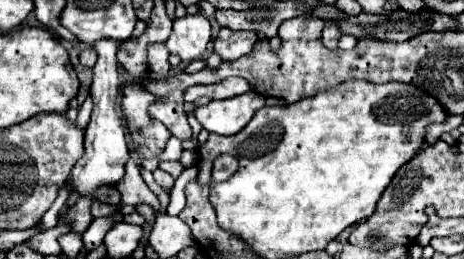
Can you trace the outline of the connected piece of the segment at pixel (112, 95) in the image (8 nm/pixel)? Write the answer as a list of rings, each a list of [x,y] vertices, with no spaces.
[[[103,40],[95,44],[95,50],[99,54],[99,60],[93,68],[93,84],[91,84],[91,96],[95,102],[91,122],[85,132],[85,154],[83,158],[73,166],[67,184],[71,186],[71,194],[77,194],[77,200],[67,208],[63,216],[59,216],[59,222],[67,222],[71,226],[71,232],[83,234],[93,216],[91,216],[91,204],[95,202],[95,192],[101,186],[115,184],[123,172],[127,162],[127,136],[125,136],[125,118],[117,106],[119,96],[119,64],[117,64],[117,42],[115,40]]]

